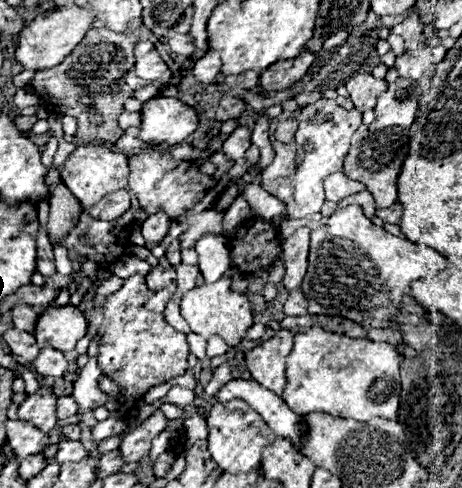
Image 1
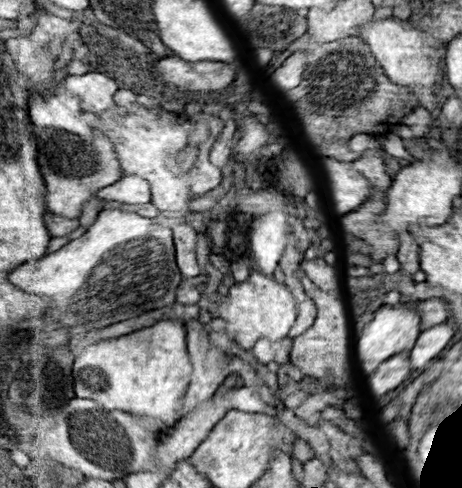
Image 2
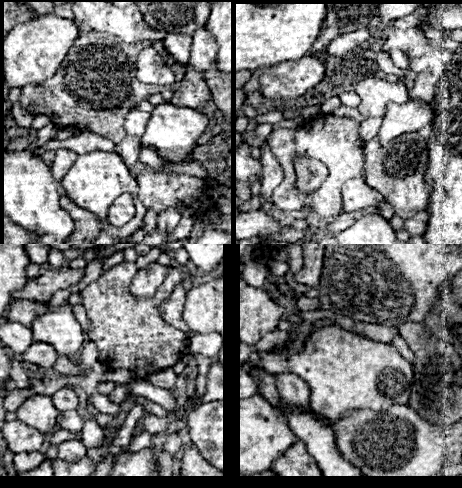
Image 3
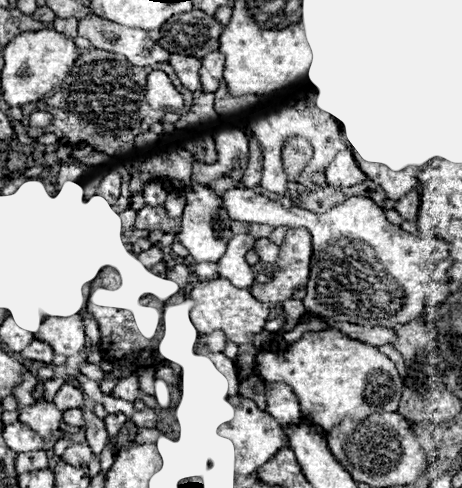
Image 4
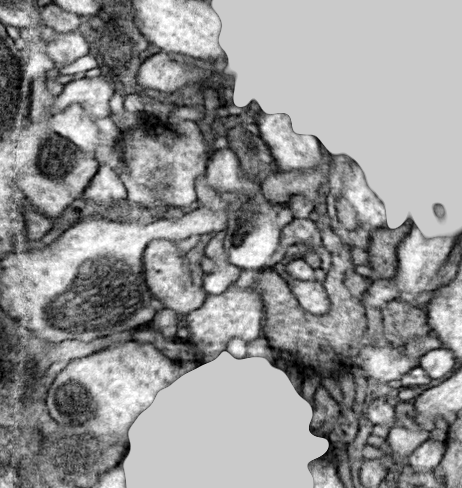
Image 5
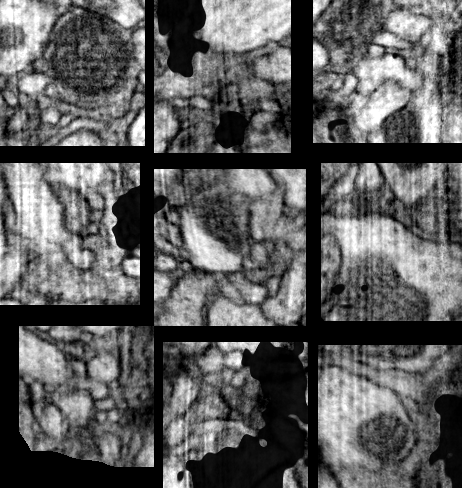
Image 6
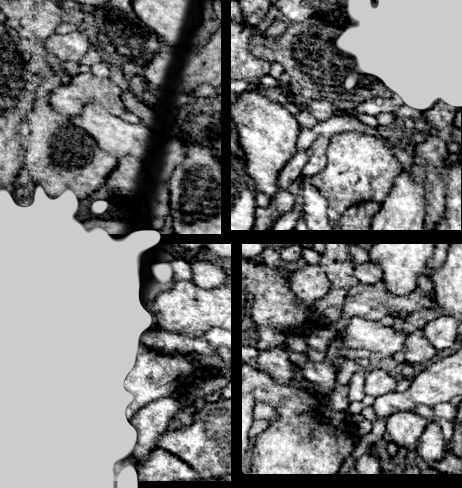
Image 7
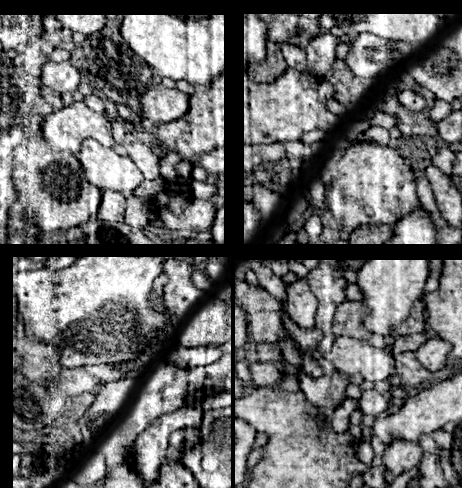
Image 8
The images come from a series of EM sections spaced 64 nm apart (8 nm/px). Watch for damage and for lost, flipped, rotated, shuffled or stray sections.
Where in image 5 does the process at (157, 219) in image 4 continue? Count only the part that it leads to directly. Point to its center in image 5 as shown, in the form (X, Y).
(302, 231)

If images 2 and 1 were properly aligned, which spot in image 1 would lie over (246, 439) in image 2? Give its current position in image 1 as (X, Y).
(226, 425)

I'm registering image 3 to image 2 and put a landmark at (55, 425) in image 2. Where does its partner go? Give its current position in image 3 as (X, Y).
(427, 441)

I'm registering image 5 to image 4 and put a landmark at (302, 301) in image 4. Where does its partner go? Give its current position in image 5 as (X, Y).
(155, 310)

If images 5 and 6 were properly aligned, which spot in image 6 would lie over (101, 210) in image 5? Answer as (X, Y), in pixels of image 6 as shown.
(371, 202)

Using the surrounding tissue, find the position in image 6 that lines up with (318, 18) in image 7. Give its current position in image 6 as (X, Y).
(106, 22)

